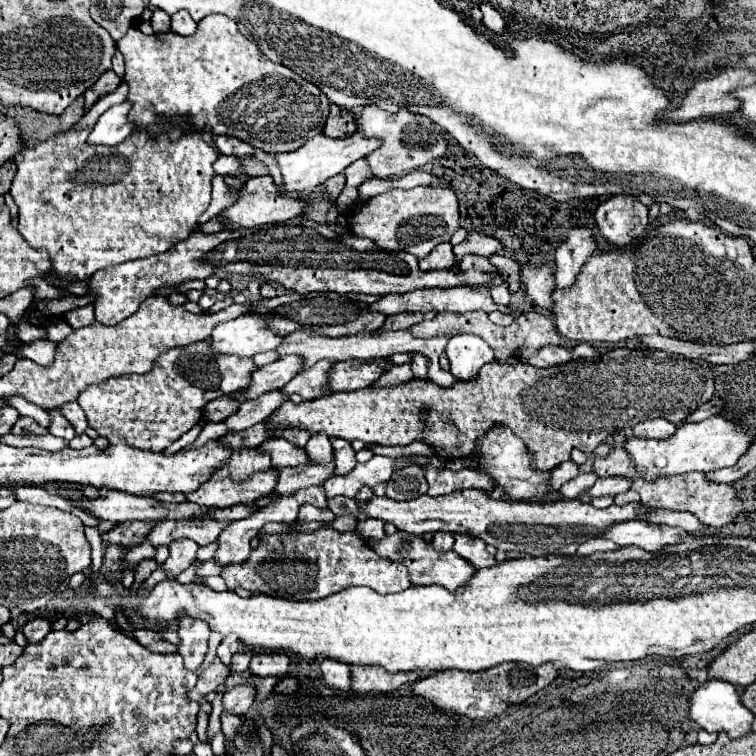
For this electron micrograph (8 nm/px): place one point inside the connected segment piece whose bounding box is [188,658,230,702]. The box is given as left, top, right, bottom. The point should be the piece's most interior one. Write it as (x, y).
(209, 680)

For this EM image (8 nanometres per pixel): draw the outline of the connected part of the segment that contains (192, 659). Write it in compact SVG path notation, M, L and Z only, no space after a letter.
M182 616L177 632L180 638L178 654L184 658L184 664L188 670L196 670L202 664L208 650L206 642L211 633L208 624L202 620L190 620Z

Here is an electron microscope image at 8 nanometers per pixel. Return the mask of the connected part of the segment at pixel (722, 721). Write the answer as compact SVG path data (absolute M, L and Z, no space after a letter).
M708 680L706 684L700 684L690 700L690 718L696 720L706 732L726 732L732 740L752 734L752 720L754 714L742 706L740 696L736 694L736 688L730 682L724 680Z

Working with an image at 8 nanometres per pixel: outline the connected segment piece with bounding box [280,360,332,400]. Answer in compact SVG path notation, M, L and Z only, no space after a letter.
M320 360L318 364L314 364L310 370L302 370L298 372L298 376L294 376L280 392L284 396L290 396L294 392L302 394L302 398L306 400L314 400L314 398L320 398L320 396L328 396L328 382L326 382L326 374L328 374L328 368L332 366L332 362L328 360Z

